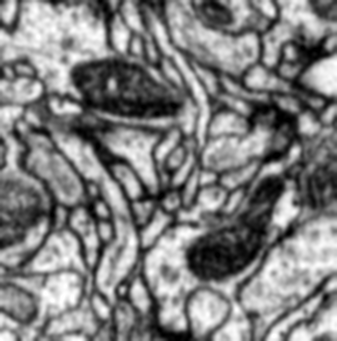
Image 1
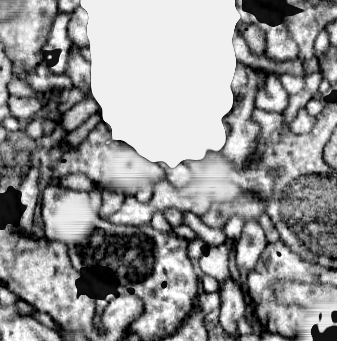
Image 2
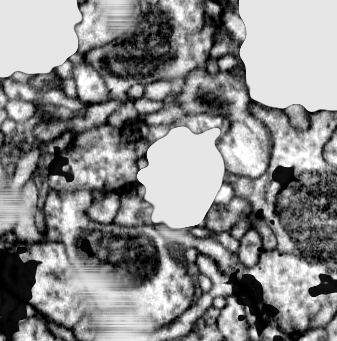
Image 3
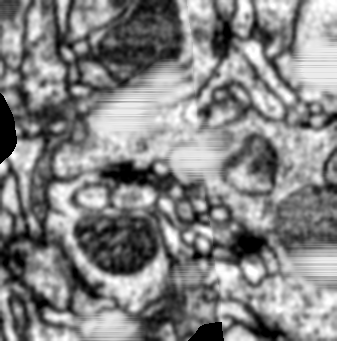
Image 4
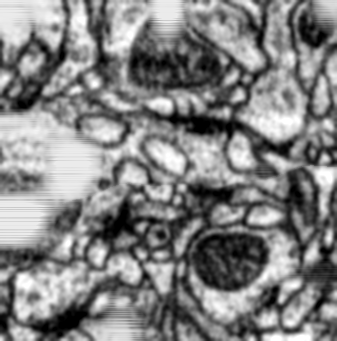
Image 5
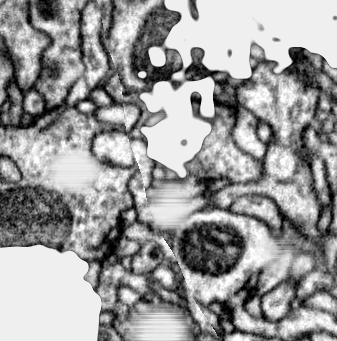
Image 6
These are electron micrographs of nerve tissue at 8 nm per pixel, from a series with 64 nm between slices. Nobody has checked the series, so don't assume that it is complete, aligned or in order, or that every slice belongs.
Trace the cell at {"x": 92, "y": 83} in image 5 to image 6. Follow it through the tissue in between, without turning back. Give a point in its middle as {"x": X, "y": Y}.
{"x": 102, "y": 99}

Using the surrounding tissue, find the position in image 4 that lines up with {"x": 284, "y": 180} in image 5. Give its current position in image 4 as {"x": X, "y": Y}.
{"x": 64, "y": 164}

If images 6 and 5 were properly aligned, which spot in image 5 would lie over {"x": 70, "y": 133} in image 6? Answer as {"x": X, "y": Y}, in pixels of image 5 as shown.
{"x": 50, "y": 119}

